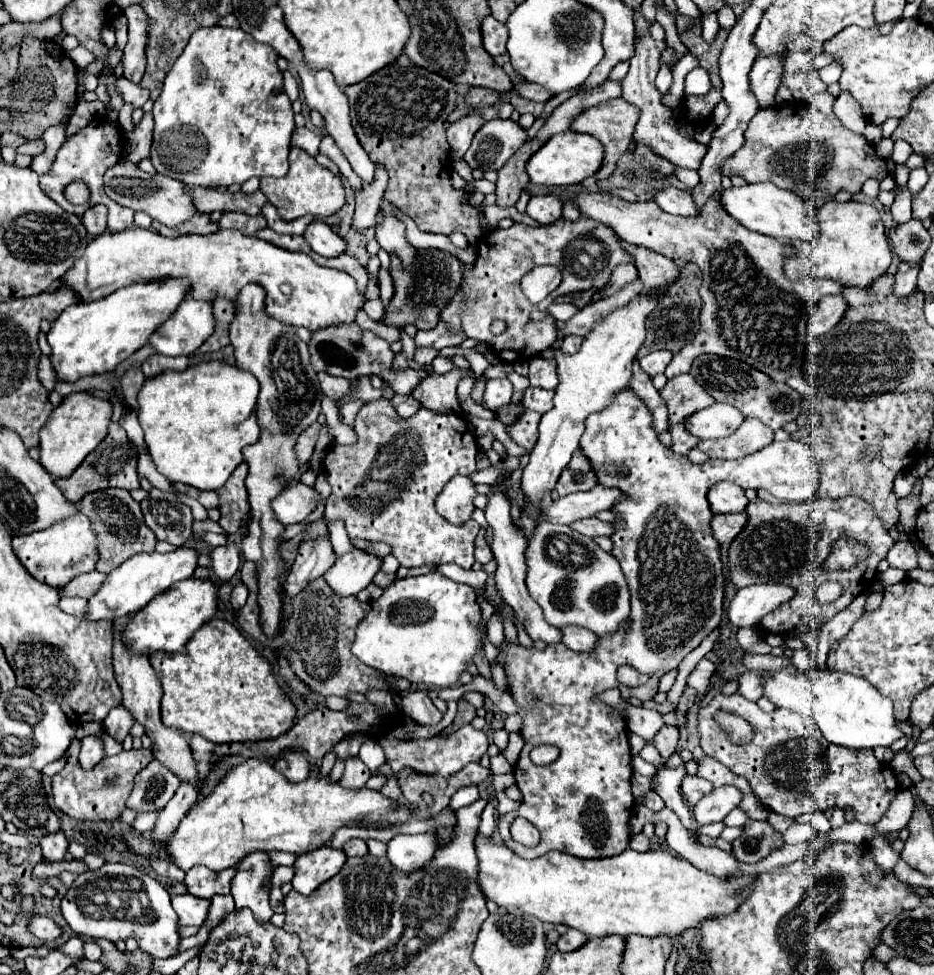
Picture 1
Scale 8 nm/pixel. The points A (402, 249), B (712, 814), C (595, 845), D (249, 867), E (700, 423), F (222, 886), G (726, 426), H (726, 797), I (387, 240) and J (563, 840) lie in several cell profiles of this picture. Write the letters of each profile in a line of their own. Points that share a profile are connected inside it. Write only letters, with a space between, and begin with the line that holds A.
A I
B H
C J
D
E G
F

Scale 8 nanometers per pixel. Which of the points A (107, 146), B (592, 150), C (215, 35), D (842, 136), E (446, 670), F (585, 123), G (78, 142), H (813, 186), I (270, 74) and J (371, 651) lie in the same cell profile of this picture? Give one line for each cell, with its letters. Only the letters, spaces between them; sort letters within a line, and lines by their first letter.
A G
B
C I
D H
E J
F

